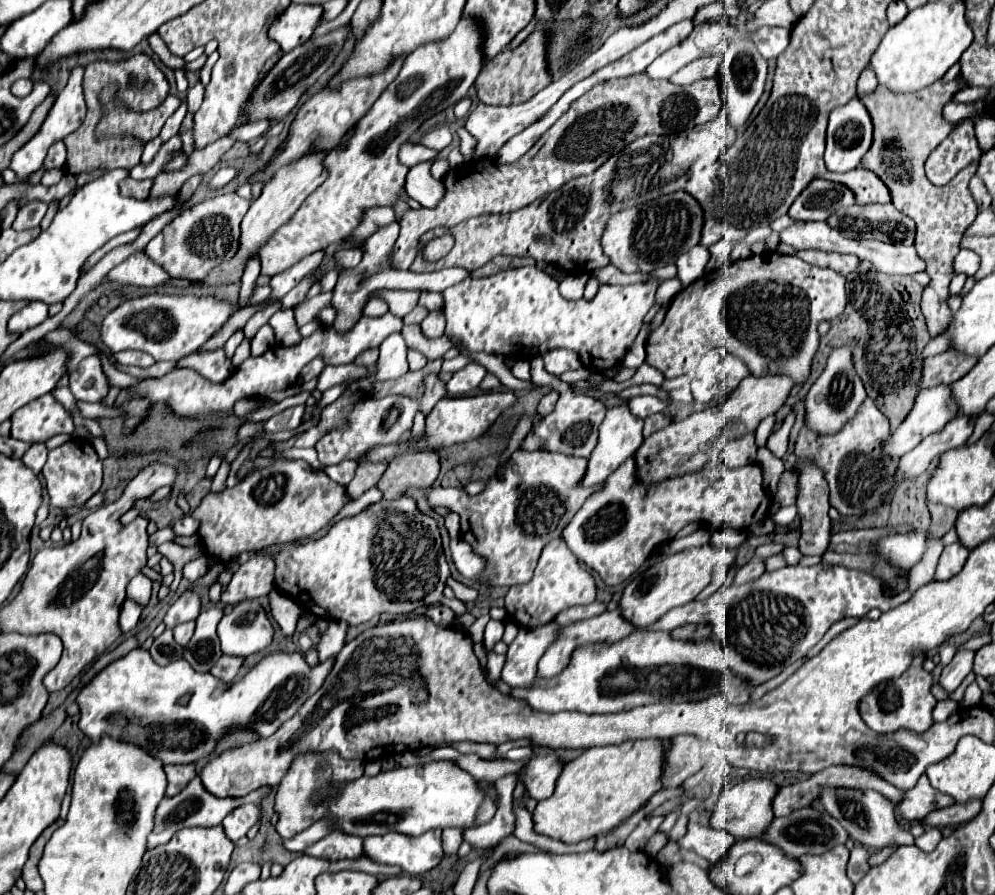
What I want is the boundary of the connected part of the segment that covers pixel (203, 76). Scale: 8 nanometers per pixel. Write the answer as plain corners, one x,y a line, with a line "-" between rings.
214,51
211,55
208,56
205,65
201,69
200,80
205,87
208,85
210,81
212,68
215,62
218,60
218,58
218,51

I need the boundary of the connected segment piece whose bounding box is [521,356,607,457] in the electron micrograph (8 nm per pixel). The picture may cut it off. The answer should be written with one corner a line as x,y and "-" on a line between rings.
541,356
532,357
530,361
531,380
539,386
549,385
553,389
561,393
553,413
549,413
547,417
543,417
537,425
533,425
533,429
529,431
529,435
523,439
521,449
543,449
543,451
555,451
555,453
563,453
563,455
573,455
573,457
589,457
593,447
597,445
597,435
599,435
599,423
605,417
605,405
599,399
593,399
585,393
575,393
571,386
563,382
559,377
555,377
545,371

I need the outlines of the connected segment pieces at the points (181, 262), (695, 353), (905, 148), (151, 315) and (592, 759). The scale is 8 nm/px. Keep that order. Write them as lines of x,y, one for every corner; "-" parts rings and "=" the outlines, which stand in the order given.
235,193
211,197
183,211
169,225
165,225
163,231
147,243
145,253
157,265
161,265
171,277
201,281
211,269
235,257
239,249
239,235
241,235
239,225
247,209
249,209
249,201
241,199
=
763,253
739,259
719,267
717,271
705,273
679,295
675,295
667,309
665,321
647,339
647,363
659,369
665,379
673,379
691,371
709,349
727,347
729,353
739,357
749,367
751,375
783,373
791,375
795,383
805,383
819,347
817,325
821,321
839,317
845,305
845,277
831,269
823,269
801,261
799,257
779,253
=
955,79
949,83
937,81
915,93
893,93
887,91
887,87
879,85
873,93
859,95
875,125
873,143
867,155
861,159
861,167
879,175
879,179
883,179
891,193
891,203
895,205
895,209
917,223
915,249
927,263
925,271
931,275
931,283
925,287
921,299
921,311
927,319
927,331
931,337
943,335
943,331
947,331
947,323
951,323
953,313
947,307
949,283
953,277
951,265
955,255
959,253
963,231
979,215
979,207
969,193
969,181
975,175
975,163
979,163
979,159
975,159
957,177
953,177
949,185
943,187
935,187
925,177
923,169
927,153
933,151
941,143
941,139
945,139
955,127
953,123
943,119
943,107
963,87
967,87
967,81
=
269,285
257,287
245,305
237,301
235,307
227,299
197,297
197,295
155,293
139,299
129,299
123,301
115,311
111,311
103,319
101,341
111,349
111,353
133,349
133,351
149,353
155,361
179,361
181,357
195,353
205,341
209,341
217,331
221,331
235,311
247,305
263,303
269,297
269,293
271,293
=
643,739
585,749
577,759
565,765
555,793
537,803
533,811
535,833
563,843
579,843
615,829
661,789
659,779
663,771
663,755
667,755
669,745
671,743
665,739

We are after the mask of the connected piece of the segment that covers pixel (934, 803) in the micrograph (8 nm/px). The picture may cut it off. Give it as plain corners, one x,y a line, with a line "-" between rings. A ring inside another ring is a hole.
923,775
917,785
905,793
905,799
899,803
899,811
905,819
909,821
923,821
931,811
943,809
953,805
955,799
951,799
949,795
935,791
927,779
927,775

